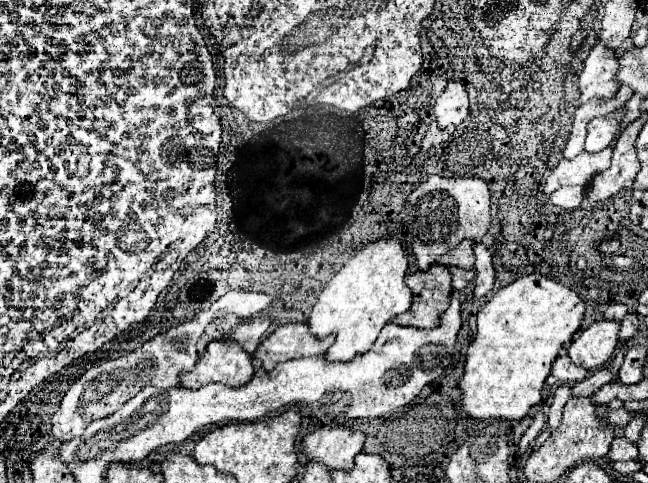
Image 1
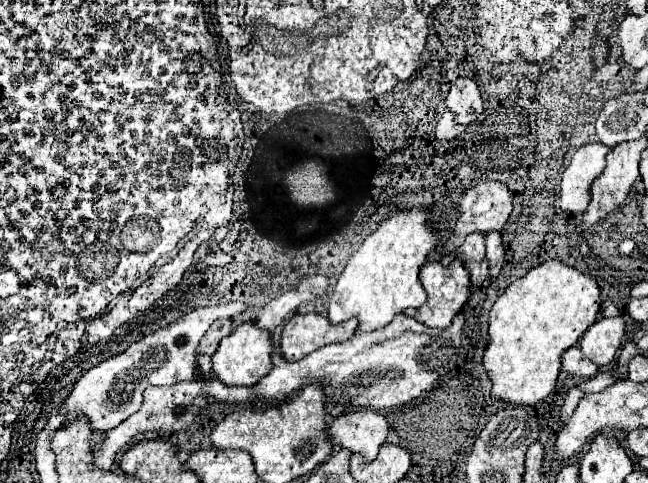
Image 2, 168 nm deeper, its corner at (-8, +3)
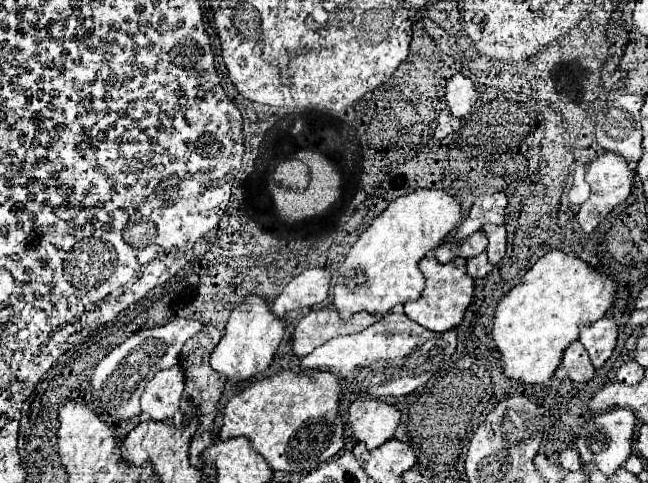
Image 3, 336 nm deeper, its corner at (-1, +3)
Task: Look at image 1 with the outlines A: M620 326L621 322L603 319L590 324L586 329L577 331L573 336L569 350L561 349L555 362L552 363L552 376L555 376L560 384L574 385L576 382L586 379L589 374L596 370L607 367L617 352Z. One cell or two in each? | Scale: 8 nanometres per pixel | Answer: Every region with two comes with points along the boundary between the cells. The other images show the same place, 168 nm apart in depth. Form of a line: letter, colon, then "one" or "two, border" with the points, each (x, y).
A: two, border (567, 351), (567, 355), (577, 365), (581, 365), (590, 373)

